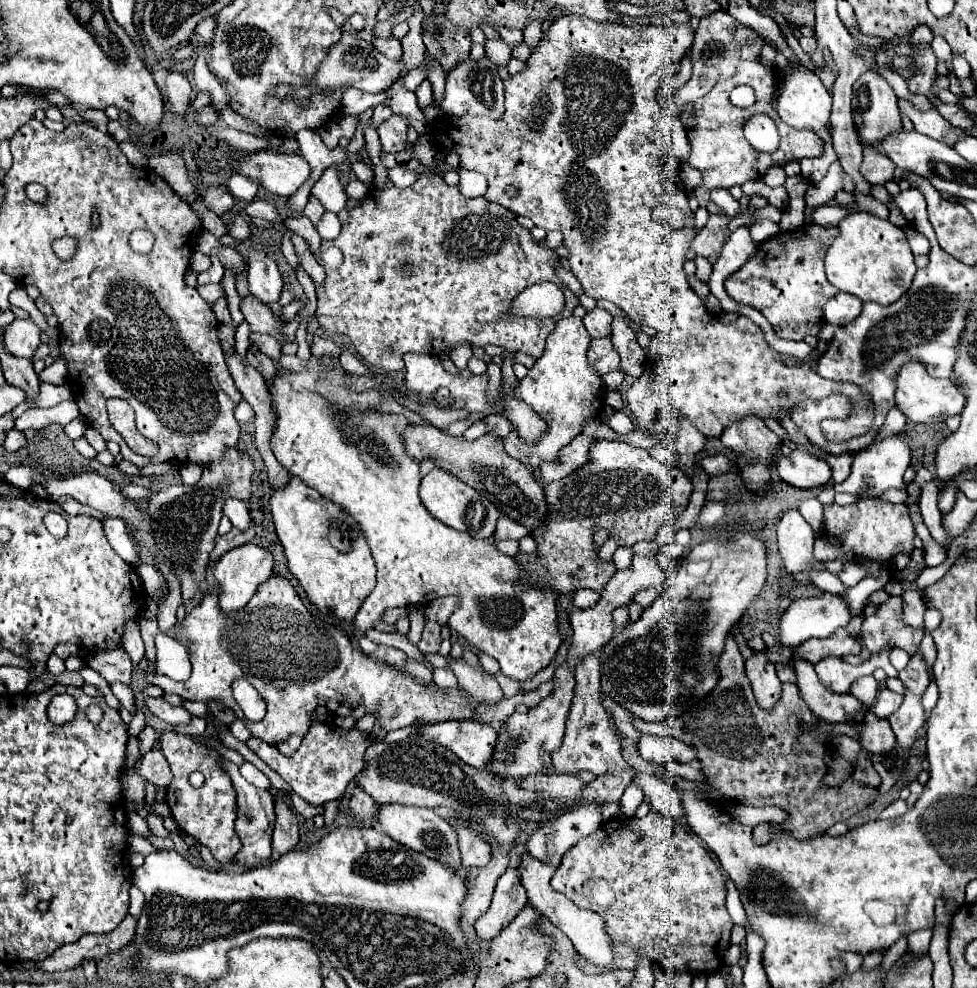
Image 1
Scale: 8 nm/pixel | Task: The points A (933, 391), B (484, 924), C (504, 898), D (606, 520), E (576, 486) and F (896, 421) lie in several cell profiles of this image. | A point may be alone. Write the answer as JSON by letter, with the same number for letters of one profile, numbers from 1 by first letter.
{"A":1,"B":2,"C":2,"D":3,"E":3,"F":4}

